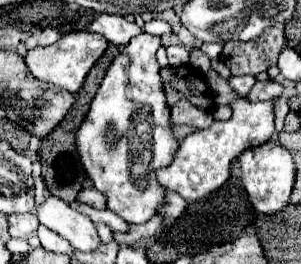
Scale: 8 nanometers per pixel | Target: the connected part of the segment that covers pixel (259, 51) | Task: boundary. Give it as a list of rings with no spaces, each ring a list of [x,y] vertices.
[[[278,23],[276,27],[268,27],[264,35],[248,41],[236,43],[228,41],[220,55],[220,61],[228,65],[232,75],[258,75],[266,71],[270,65],[276,65],[278,53],[284,47],[284,27]]]

